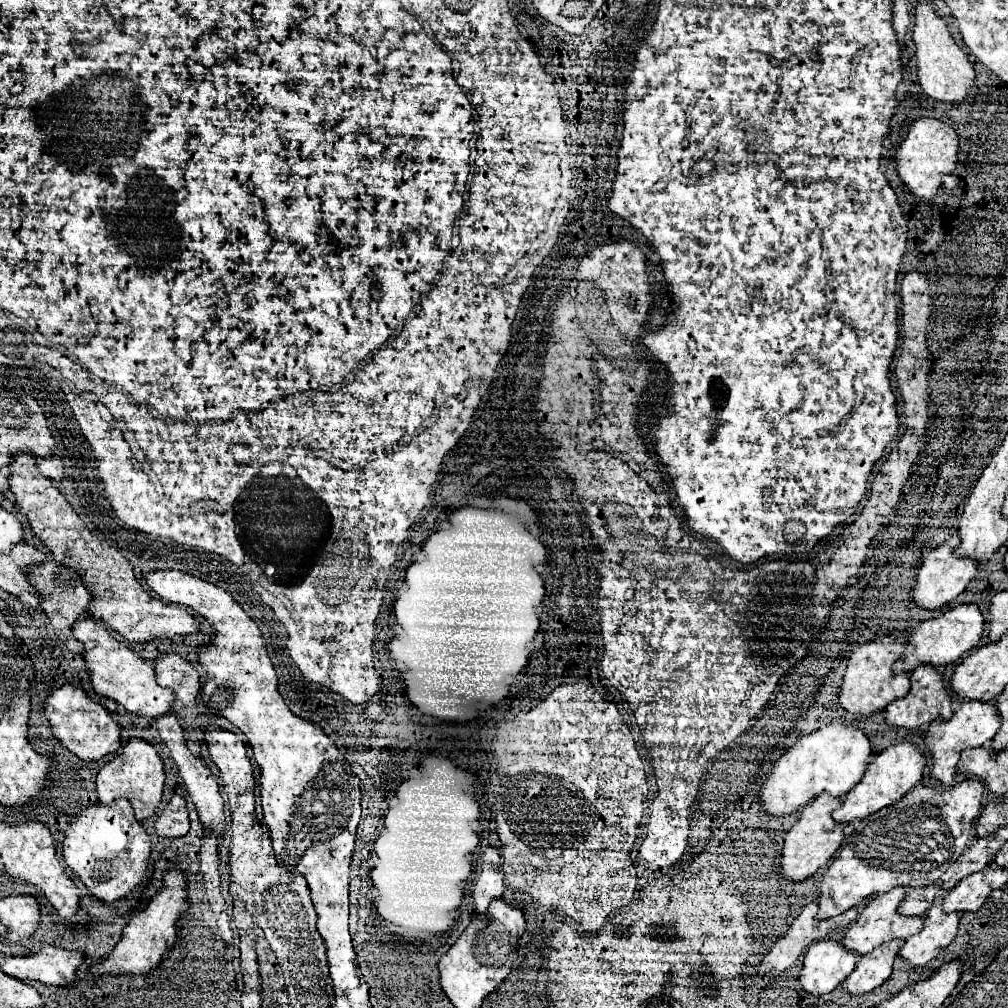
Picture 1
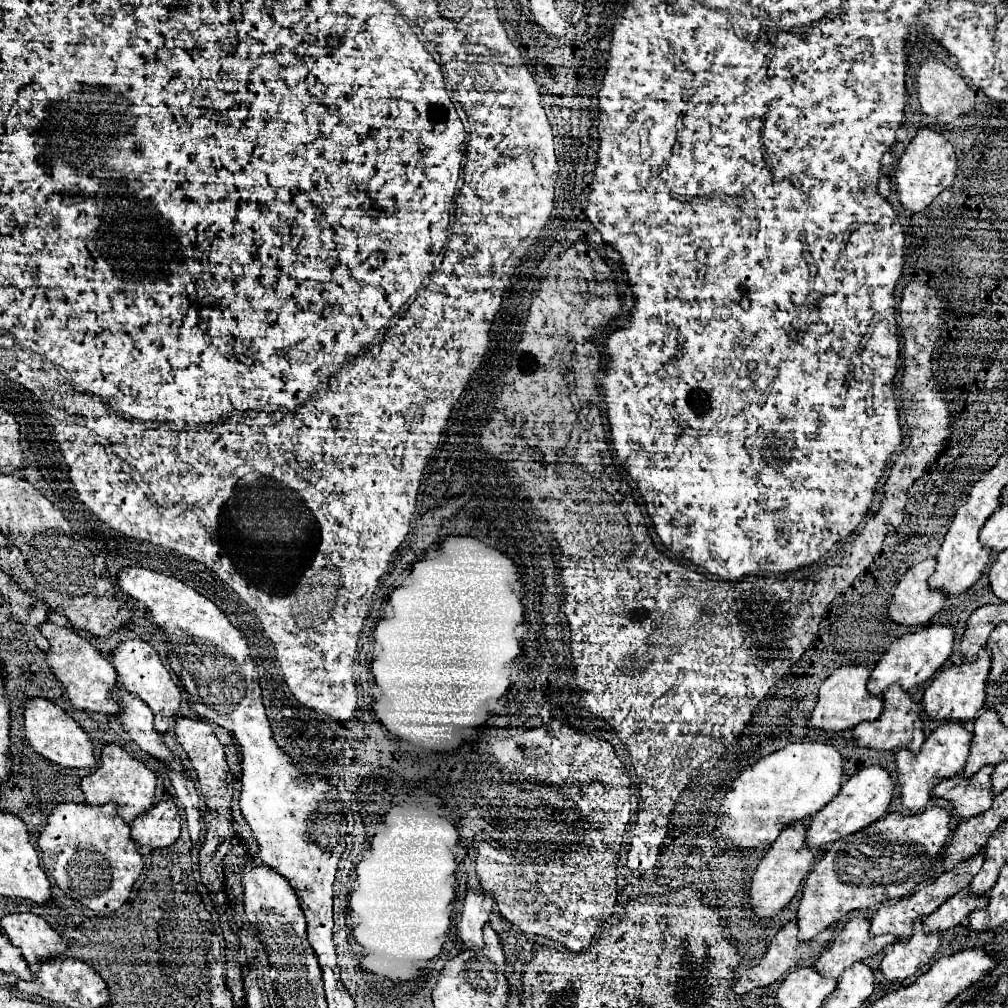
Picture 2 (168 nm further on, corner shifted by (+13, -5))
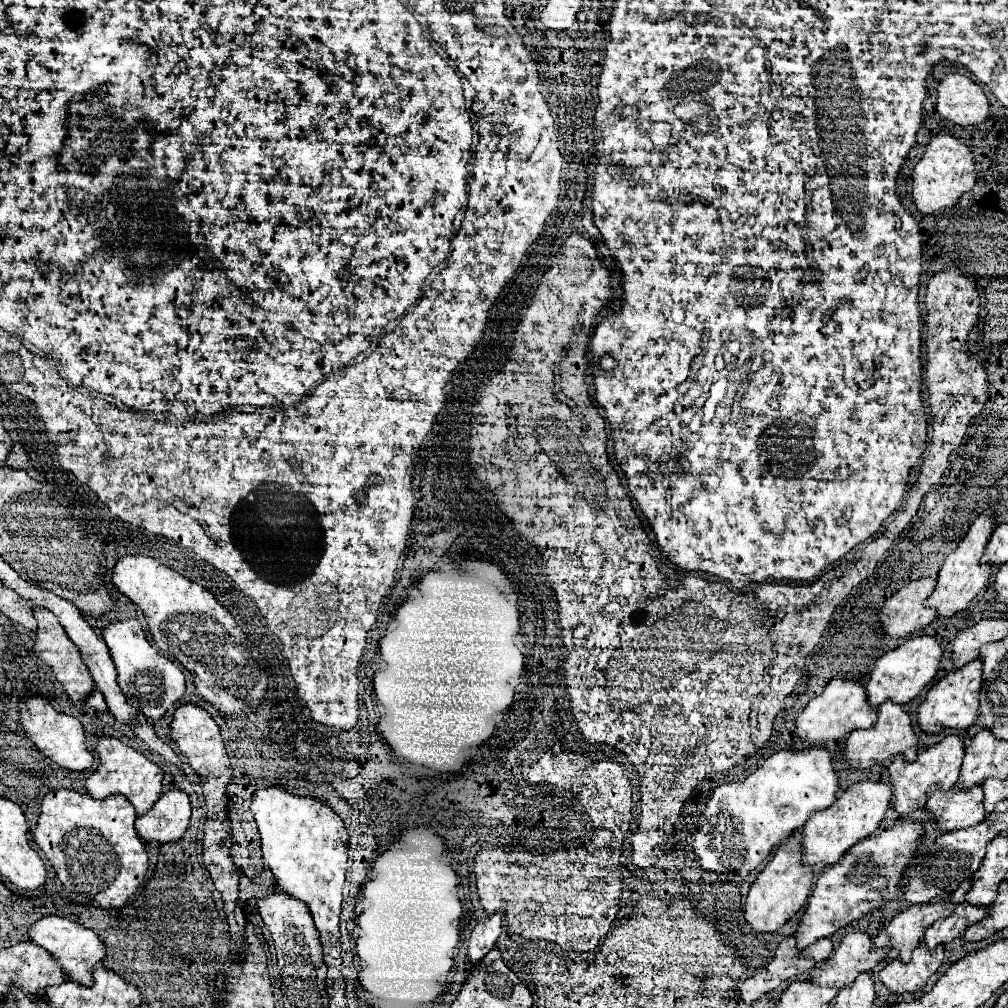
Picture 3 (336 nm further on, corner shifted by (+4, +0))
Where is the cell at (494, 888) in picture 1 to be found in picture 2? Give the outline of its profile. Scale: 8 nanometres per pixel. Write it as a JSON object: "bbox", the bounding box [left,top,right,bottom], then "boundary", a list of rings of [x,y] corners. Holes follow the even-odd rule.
{"bbox":[460,891,494,949],"boundary":[[[470,891],[464,899],[464,911],[460,919],[460,937],[466,949],[482,947],[482,929],[490,921],[490,913],[494,909],[494,899],[484,893]]]}

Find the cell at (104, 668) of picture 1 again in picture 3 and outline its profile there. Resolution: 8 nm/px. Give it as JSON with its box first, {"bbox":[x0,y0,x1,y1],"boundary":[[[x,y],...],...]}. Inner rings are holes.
{"bbox":[35,608,93,700],"boundary":[[[35,608],[35,618],[39,622],[39,628],[37,628],[37,634],[35,634],[37,656],[53,668],[57,680],[63,684],[63,688],[65,688],[65,692],[71,700],[87,700],[89,694],[93,692],[93,678],[91,678],[89,668],[85,666],[85,660],[81,658],[79,648],[71,642],[71,638],[67,636],[67,632],[59,624],[59,620],[53,616],[53,612],[49,612],[45,608]]]}

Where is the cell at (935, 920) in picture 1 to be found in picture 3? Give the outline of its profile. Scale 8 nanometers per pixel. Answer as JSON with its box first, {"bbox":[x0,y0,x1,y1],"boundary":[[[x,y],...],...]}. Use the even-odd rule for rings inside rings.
{"bbox":[879,942,943,994],"boundary":[[[921,942],[915,950],[913,950],[913,958],[911,962],[903,962],[901,958],[891,960],[881,972],[879,972],[879,980],[897,994],[903,992],[917,992],[921,990],[929,978],[937,972],[939,968],[939,960],[943,960],[943,946],[937,946],[935,950],[929,950],[925,946],[925,942]]]}

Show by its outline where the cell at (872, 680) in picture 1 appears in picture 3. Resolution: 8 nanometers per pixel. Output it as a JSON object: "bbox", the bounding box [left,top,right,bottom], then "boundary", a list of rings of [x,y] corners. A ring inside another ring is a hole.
{"bbox":[795,678,877,744],"boundary":[[[833,678],[825,690],[813,698],[797,718],[795,736],[809,744],[823,744],[829,740],[841,740],[855,728],[869,728],[877,722],[877,708],[869,704],[865,688],[859,680]]]}

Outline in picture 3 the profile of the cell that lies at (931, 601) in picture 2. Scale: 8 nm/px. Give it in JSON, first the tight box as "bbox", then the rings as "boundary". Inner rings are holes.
{"bbox":[881,576,937,636],"boundary":[[[923,576],[895,592],[881,608],[881,622],[889,636],[909,636],[937,618],[933,608],[925,608],[927,596],[935,588],[935,578]]]}

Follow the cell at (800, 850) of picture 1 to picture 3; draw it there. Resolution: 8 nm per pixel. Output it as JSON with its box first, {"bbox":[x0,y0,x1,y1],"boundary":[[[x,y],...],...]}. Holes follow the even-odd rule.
{"bbox":[745,834,813,932],"boundary":[[[791,834],[783,842],[783,846],[777,848],[771,862],[765,864],[765,868],[757,874],[757,878],[749,886],[749,892],[745,898],[745,920],[755,932],[775,932],[789,918],[793,918],[807,902],[811,884],[813,884],[813,870],[811,866],[803,864],[801,850],[803,850],[801,840],[795,834]]]}

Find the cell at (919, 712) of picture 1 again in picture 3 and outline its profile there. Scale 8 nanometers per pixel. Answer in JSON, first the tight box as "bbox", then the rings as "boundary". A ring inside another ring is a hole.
{"bbox":[845,700,919,768],"boundary":[[[891,700],[883,702],[877,710],[877,722],[871,728],[865,730],[853,730],[845,744],[845,760],[849,760],[855,768],[869,768],[877,762],[889,762],[893,756],[905,756],[905,760],[917,760],[919,754],[919,738],[915,734],[913,722],[909,712],[903,708],[903,704],[895,704]]]}

